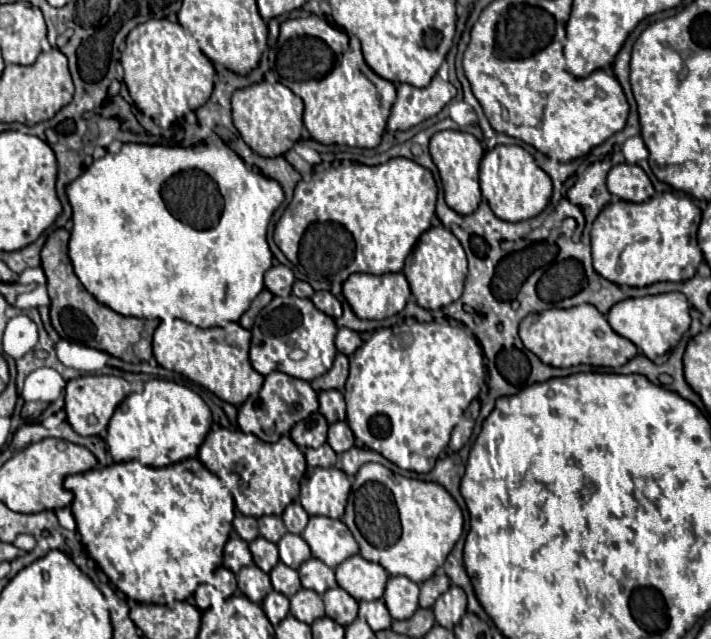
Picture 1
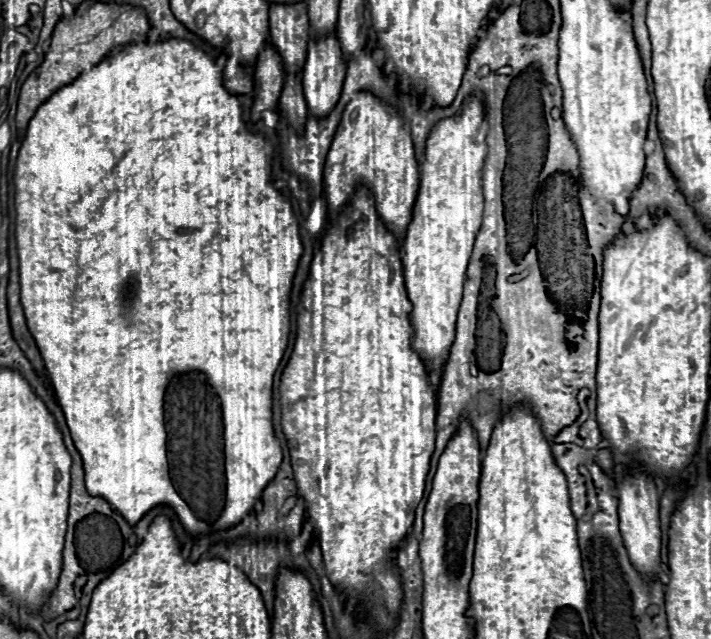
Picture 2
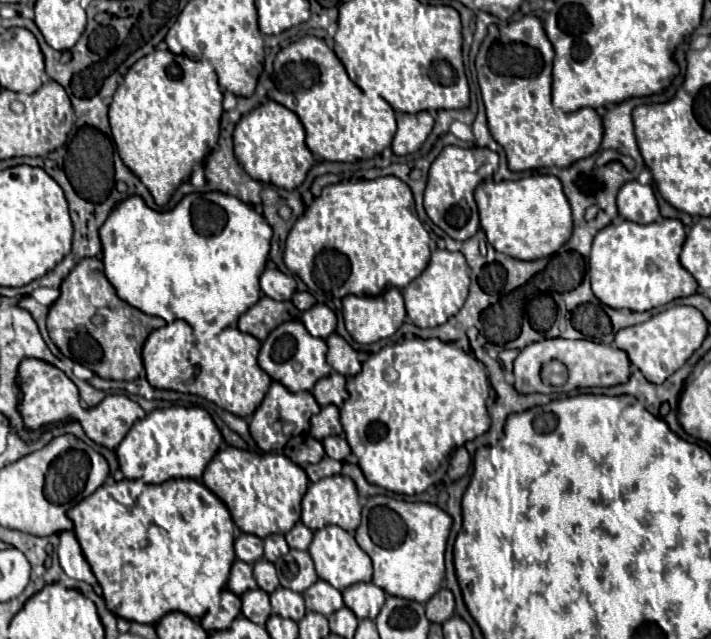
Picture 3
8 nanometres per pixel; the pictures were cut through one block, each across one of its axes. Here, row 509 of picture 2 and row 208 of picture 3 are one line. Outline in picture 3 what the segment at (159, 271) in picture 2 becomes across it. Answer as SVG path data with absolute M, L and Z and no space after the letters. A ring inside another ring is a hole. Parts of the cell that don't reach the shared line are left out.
M224 192L186 194L176 208L166 212L148 208L140 196L128 196L100 226L104 274L118 298L144 314L160 316L166 322L172 322L172 316L186 320L196 332L204 334L218 334L224 328L234 326L238 316L256 304L260 298L260 274L268 260L270 238L272 228L264 216L250 204Z

